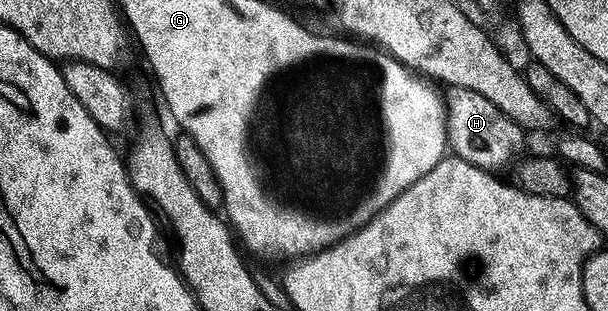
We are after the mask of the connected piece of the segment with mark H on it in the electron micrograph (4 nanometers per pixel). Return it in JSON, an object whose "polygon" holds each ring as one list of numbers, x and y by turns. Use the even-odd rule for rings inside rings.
{"polygon":[[454,85,447,92,443,94,447,148,455,156,479,169,500,171,496,169,502,168,503,165,511,166,514,158,521,152,519,149,524,145,525,130,502,111,498,111,498,107,494,107,494,103,486,99,486,95,478,95,478,91]]}

